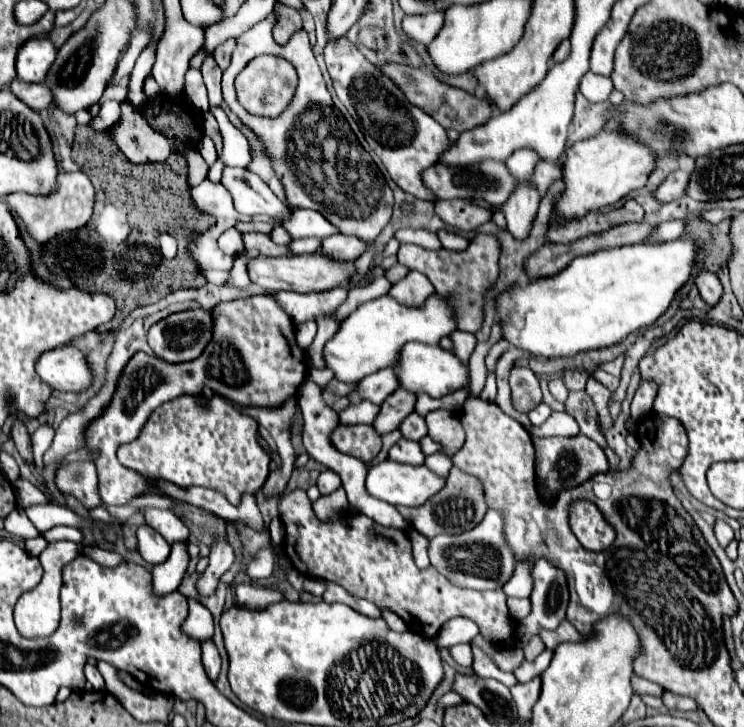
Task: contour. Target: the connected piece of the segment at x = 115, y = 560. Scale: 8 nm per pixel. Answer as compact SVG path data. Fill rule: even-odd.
M84 546L82 553L104 567L115 567L123 561L116 552L102 549L99 546Z

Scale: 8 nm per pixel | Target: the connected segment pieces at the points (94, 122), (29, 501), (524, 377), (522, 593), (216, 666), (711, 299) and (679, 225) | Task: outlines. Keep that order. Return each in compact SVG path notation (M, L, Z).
M114 100L104 102L98 115L92 118L89 125L93 131L104 131L120 117L120 104Z
M18 477L14 481L14 489L16 489L16 497L18 497L20 507L30 507L30 505L36 505L36 503L48 503L46 495L28 479Z
M514 367L510 373L510 389L512 389L512 407L520 413L532 411L542 401L540 383L530 369Z
M532 557L520 561L514 569L514 575L504 585L504 593L508 597L530 597L532 593Z
M212 641L202 643L202 661L204 661L204 669L208 671L210 681L216 683L218 673L220 673L220 655L218 655L218 649Z
M702 271L702 273L696 277L696 287L698 287L698 291L700 291L702 301L704 301L708 307L714 307L714 305L720 301L722 293L724 293L720 279L718 279L714 273L710 273L710 271Z
M680 219L680 221L666 221L666 223L658 225L658 229L652 233L650 241L666 241L666 239L670 241L670 239L676 239L676 237L680 237L684 233L686 233L684 219Z

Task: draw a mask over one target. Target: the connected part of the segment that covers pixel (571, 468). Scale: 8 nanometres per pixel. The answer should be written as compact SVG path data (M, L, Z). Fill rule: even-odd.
M586 435L578 437L534 437L534 449L536 449L536 489L540 493L540 499L544 503L552 503L560 491L578 487L584 481L592 479L596 473L608 471L608 461L600 445Z

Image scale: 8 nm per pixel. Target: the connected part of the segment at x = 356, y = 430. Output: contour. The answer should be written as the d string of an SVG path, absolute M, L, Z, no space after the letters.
M338 425L330 433L330 441L340 453L372 461L382 449L382 437L372 425Z

